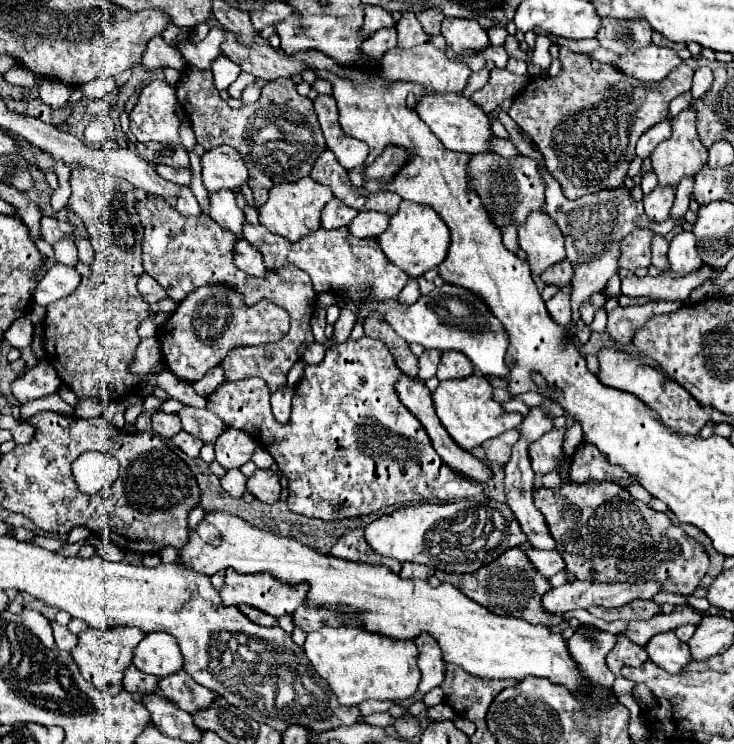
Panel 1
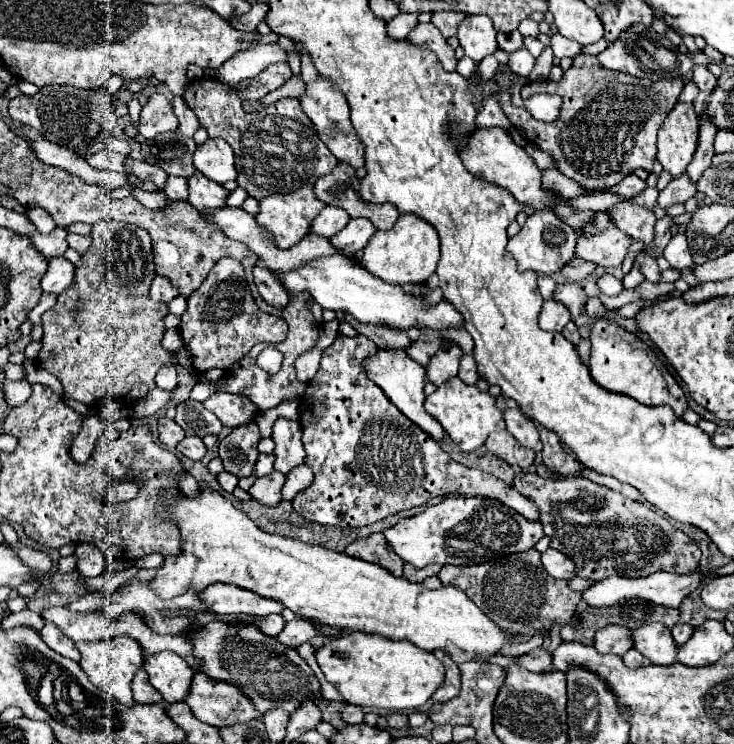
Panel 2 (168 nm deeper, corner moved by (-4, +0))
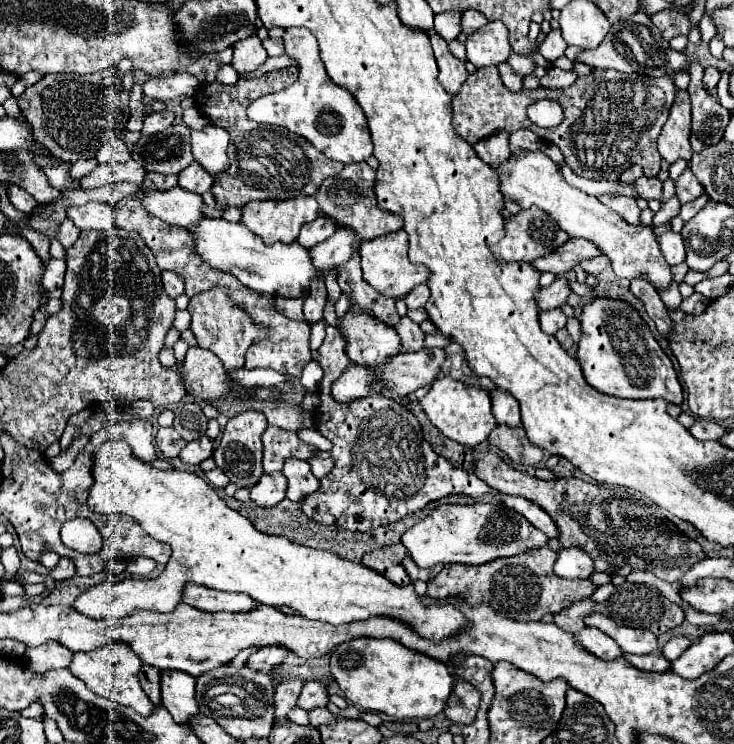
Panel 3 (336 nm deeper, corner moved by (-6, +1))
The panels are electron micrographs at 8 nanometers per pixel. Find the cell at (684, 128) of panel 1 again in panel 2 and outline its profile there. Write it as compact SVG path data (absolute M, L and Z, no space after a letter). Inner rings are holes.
M677 103L657 133L657 161L673 177L685 173L699 143L699 119L693 105Z

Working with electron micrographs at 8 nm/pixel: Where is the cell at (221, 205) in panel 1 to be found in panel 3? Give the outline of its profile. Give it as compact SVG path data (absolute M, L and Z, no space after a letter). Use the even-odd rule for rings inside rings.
M193 162L191 166L187 166L187 170L179 172L179 186L183 190L203 194L203 192L211 190L213 176L207 170L203 170L203 166L199 162Z

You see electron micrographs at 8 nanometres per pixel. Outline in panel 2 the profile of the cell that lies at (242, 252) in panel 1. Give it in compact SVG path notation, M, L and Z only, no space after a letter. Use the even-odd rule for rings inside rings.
M255 265L253 277L255 277L255 285L257 285L261 297L263 297L269 305L273 305L273 307L283 305L283 307L285 307L285 303L287 303L287 299L289 299L289 297L285 295L285 287L273 277L273 273L271 273L267 267Z

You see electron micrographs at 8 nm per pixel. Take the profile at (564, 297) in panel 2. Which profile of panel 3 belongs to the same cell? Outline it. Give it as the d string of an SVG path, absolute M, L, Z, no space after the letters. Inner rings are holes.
M555 278L551 286L547 288L539 288L539 292L535 294L535 300L539 302L541 310L551 310L551 308L559 308L567 302L567 296L571 294L567 282L563 278Z

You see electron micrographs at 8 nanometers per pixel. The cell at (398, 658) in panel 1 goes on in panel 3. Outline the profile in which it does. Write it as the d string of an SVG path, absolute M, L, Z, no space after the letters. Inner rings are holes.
M355 638L339 644L331 652L331 674L353 706L369 712L383 712L395 720L433 718L441 714L455 686L447 664L409 650L389 638Z

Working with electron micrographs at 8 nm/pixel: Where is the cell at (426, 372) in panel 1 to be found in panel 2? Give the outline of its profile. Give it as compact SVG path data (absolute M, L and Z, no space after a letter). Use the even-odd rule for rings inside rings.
M427 331L427 333L421 333L421 337L409 347L407 355L409 355L413 361L417 361L419 365L427 367L427 363L431 361L431 357L437 353L439 347L441 347L439 335L429 335L429 331Z

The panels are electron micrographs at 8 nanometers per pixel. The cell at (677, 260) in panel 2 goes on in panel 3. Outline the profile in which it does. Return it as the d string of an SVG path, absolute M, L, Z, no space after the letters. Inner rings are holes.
M673 230L665 232L665 234L659 238L659 248L661 248L665 260L667 260L671 266L685 262L685 246L683 246L681 234L677 234L677 232L673 232Z

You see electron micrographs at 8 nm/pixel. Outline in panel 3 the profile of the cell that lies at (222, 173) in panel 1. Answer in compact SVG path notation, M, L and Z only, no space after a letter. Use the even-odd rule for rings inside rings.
M207 124L203 130L191 130L193 158L213 176L229 168L227 144L229 144L227 130L215 124Z

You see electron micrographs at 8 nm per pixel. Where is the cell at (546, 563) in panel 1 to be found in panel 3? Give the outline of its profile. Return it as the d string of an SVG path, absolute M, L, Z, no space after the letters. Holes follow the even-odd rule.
M563 548L555 562L555 574L567 580L581 580L593 574L593 560L581 548Z

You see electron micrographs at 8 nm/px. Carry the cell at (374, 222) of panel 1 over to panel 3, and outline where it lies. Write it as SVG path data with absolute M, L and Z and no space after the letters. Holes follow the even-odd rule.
M339 228L331 238L327 238L325 242L309 250L311 264L317 270L337 268L341 262L347 262L347 258L351 258L353 246L359 246L359 244L361 244L361 238L351 228Z

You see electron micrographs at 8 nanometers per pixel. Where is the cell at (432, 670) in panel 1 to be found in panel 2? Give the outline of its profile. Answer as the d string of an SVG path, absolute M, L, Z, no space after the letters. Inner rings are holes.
M433 651L433 655L443 663L443 667L445 667L445 681L443 681L443 685L433 693L433 701L439 701L439 703L443 703L443 701L447 701L447 699L451 699L451 697L455 697L457 693L459 693L459 689L461 689L461 679L459 679L459 669L457 669L457 665L451 661L451 657L449 655L445 655L443 651Z

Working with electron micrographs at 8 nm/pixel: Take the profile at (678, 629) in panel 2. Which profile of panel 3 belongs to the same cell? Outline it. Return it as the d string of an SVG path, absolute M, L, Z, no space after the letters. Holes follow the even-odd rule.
M675 636L675 638L671 638L671 640L663 646L663 656L665 656L669 662L673 662L673 660L679 658L689 646L691 646L691 640L689 640L689 638L685 638L685 636Z

